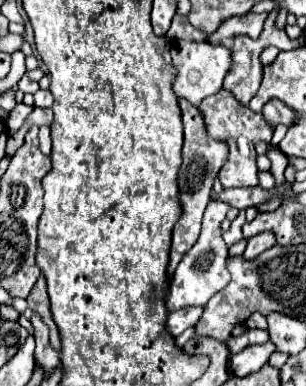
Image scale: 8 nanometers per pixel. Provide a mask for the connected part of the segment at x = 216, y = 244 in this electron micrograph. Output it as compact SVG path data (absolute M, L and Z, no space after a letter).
M210 200L204 220L202 220L202 232L198 242L184 254L180 260L172 280L170 280L170 294L166 298L168 310L178 310L186 306L204 306L220 288L224 288L230 282L230 274L226 270L228 264L228 246L222 238L222 228L220 224L226 220L226 214L232 206L222 200Z

